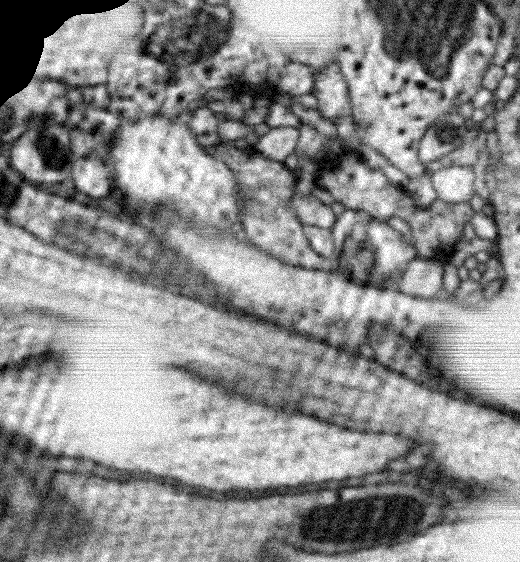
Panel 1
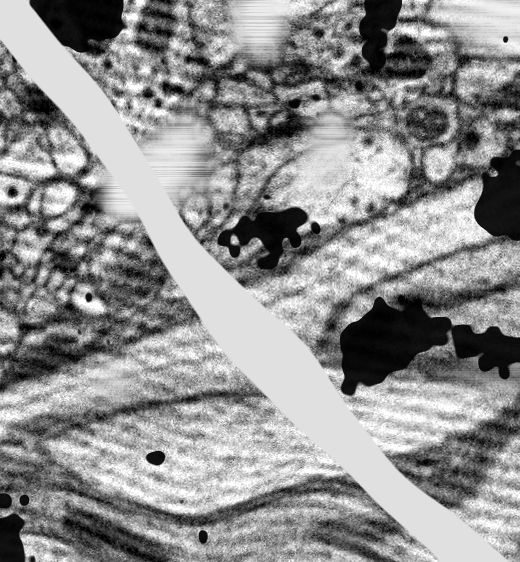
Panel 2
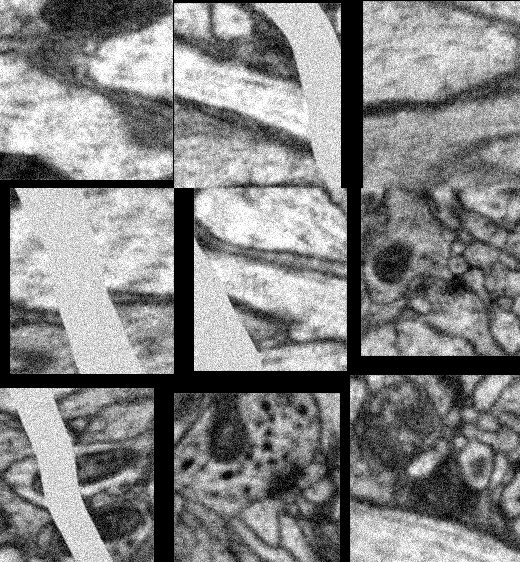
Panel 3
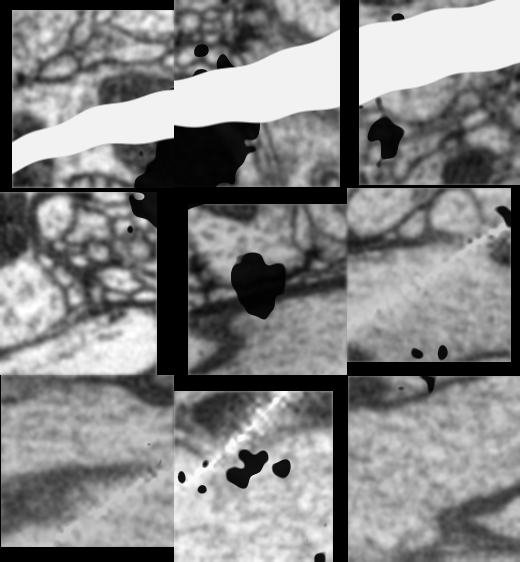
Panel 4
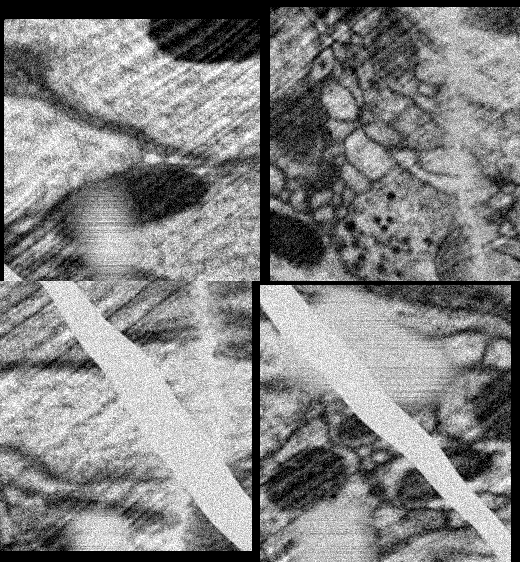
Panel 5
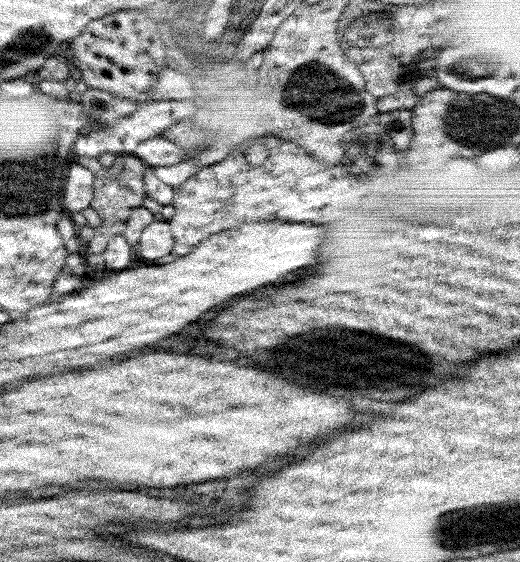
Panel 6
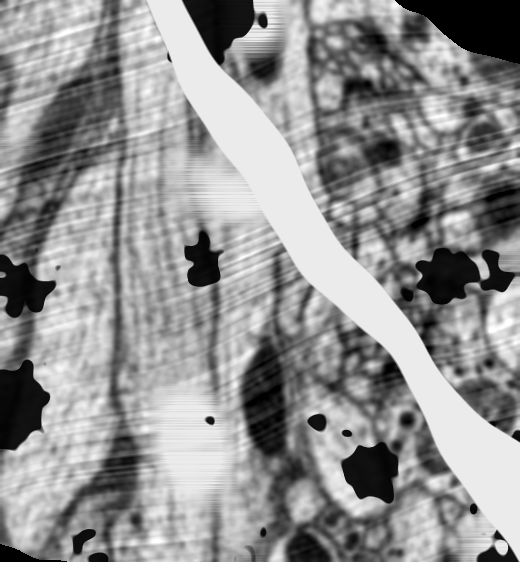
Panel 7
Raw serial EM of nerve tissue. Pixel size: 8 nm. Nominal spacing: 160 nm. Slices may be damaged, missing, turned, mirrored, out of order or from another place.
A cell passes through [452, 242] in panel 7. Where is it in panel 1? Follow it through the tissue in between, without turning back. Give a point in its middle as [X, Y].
[328, 86]

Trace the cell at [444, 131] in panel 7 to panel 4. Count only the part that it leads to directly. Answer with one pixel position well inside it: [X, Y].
[54, 217]

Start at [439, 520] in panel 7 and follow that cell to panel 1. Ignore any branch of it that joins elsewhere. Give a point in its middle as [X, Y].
[74, 45]

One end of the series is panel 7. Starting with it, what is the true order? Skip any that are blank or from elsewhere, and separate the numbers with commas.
7, 1, 2, 3, 5, 6, 4

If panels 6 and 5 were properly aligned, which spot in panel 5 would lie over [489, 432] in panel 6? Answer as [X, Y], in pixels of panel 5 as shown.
[221, 125]

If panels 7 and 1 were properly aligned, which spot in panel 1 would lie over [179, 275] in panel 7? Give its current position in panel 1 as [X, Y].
[276, 347]

